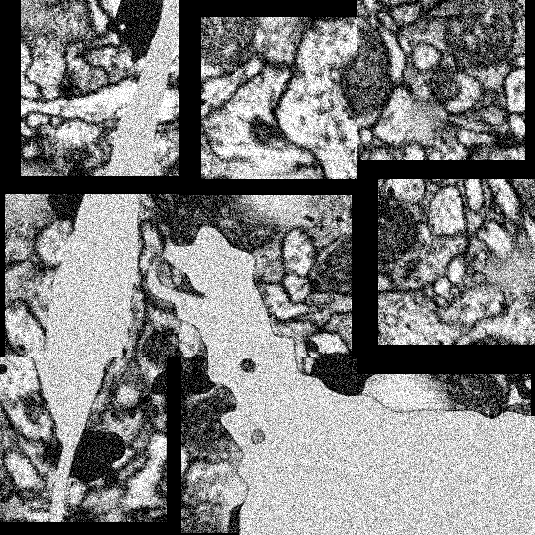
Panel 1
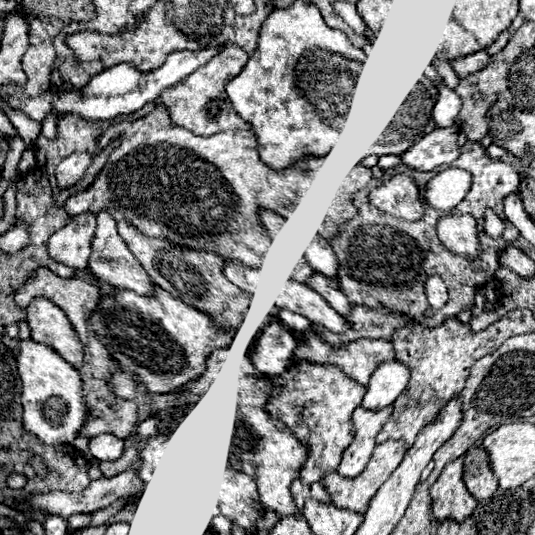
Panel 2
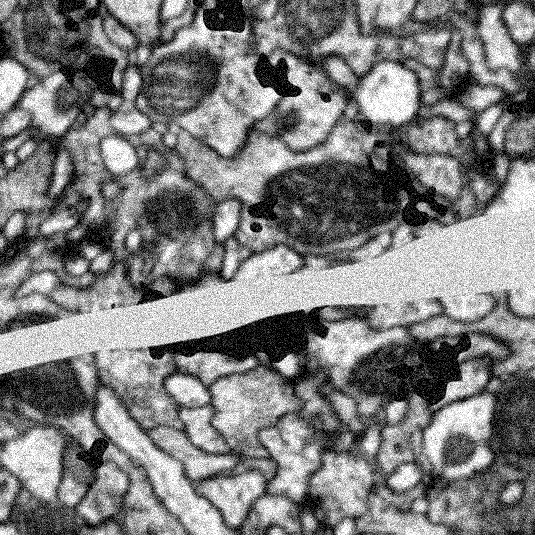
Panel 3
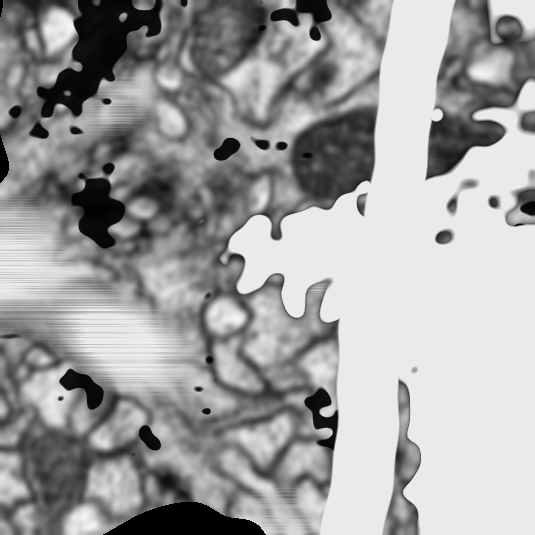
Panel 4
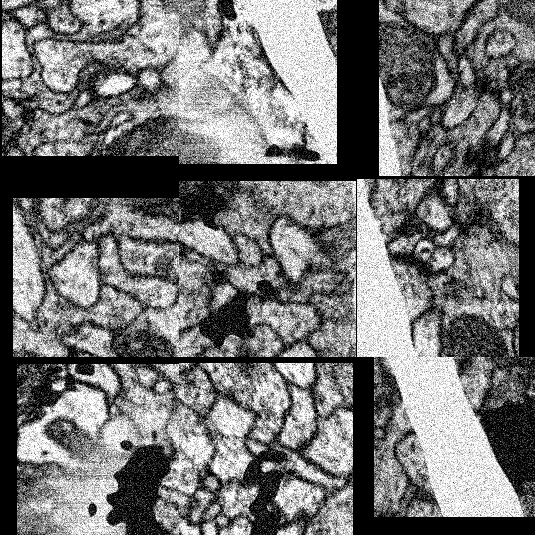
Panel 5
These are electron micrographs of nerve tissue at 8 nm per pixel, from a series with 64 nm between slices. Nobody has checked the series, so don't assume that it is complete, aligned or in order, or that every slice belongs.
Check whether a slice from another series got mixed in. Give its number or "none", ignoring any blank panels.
none

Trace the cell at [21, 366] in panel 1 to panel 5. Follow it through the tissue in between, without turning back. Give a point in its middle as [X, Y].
[61, 437]

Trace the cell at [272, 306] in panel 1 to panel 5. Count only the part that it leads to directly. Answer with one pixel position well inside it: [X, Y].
[206, 237]

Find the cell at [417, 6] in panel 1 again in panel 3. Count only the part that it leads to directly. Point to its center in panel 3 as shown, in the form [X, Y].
[121, 36]

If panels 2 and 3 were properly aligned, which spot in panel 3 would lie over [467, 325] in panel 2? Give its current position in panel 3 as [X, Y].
[100, 283]

